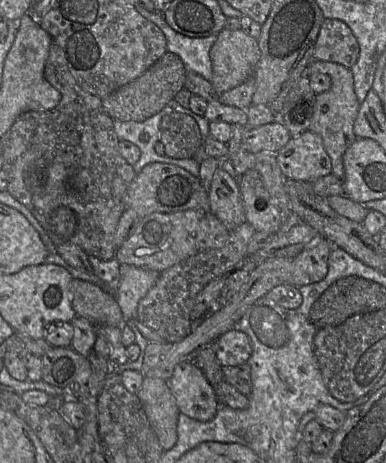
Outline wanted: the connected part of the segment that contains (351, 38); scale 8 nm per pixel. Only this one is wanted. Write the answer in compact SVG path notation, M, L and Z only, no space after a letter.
M325 18L315 43L313 58L350 69L358 57L359 44L352 30L341 20Z

